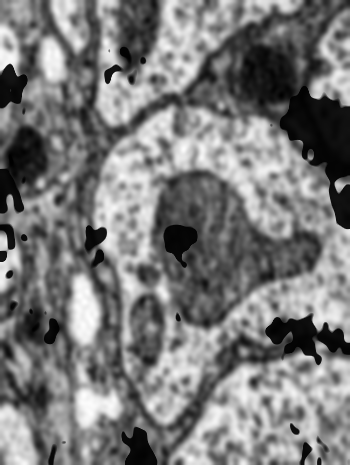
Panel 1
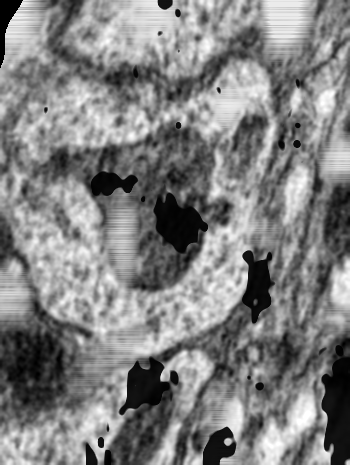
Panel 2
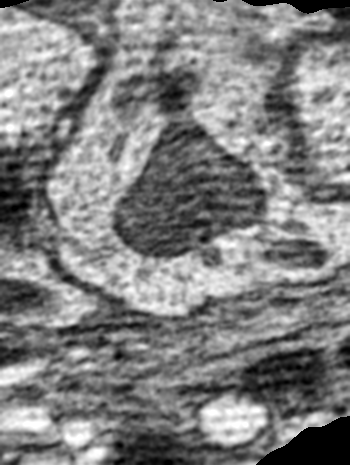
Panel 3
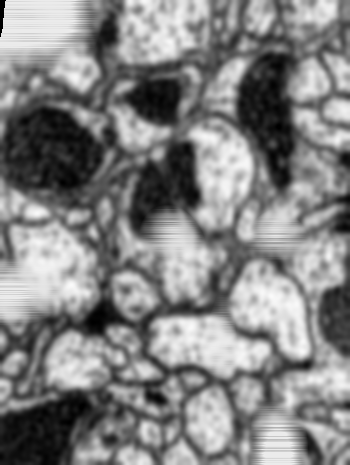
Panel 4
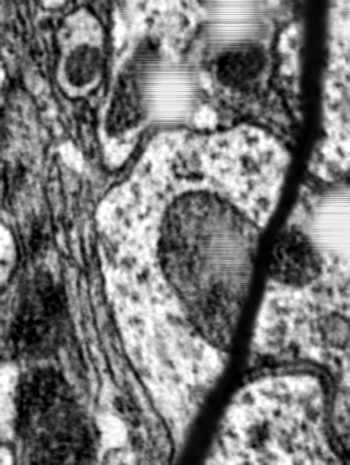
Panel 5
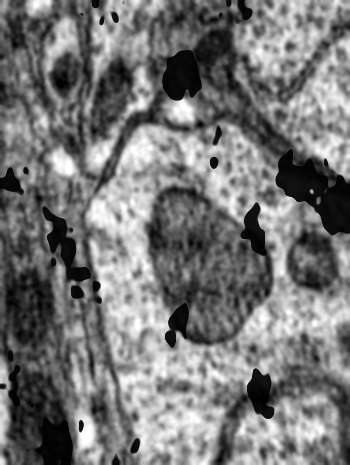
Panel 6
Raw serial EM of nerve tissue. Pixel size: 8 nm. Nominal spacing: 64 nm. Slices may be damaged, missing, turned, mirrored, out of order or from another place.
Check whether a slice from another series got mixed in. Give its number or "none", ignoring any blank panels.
4

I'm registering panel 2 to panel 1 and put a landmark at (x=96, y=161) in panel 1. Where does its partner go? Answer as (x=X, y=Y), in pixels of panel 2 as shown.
(x=224, y=328)

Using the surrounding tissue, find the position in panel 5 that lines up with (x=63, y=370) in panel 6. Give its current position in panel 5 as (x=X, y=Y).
(x=76, y=369)

